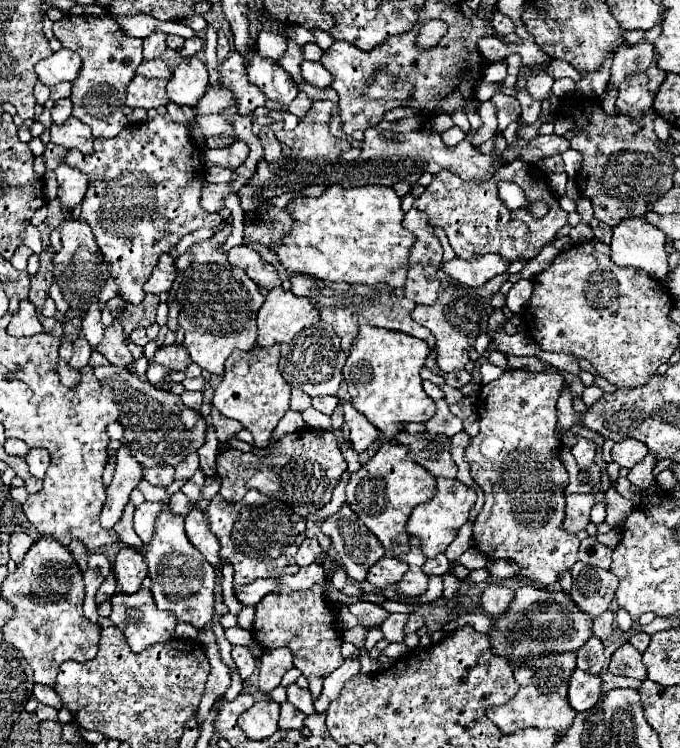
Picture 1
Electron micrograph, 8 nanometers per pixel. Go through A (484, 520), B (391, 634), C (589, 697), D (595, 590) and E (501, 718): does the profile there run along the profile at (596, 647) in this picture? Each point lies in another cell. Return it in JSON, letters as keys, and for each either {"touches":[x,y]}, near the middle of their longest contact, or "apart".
{"A":"apart","B":"apart","C":{"touches":[587,672]},"D":"apart","E":{"touches":[576,659]}}

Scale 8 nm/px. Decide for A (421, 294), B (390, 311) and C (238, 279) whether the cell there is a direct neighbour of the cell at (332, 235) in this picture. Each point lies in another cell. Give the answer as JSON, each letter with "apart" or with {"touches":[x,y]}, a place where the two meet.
{"A":{"touches":[410,249]},"B":{"touches":[322,279]},"C":"apart"}

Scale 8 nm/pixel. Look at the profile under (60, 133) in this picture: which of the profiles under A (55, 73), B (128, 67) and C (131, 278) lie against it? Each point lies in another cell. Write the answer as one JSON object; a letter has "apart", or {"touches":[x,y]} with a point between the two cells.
{"A":"apart","B":{"touches":[84,124]},"C":{"touches":[81,150]}}

